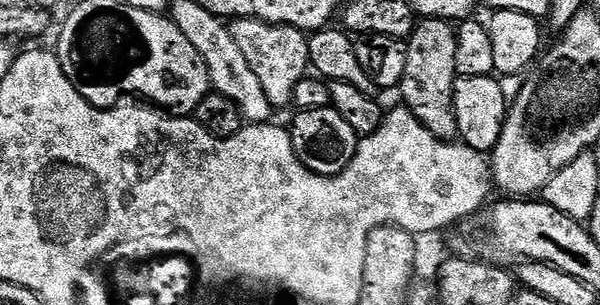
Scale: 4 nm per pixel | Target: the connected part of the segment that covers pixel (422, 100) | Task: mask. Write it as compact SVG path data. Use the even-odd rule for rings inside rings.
M437 17L421 20L412 36L406 41L406 71L402 74L398 86L398 94L402 100L403 108L408 109L434 135L443 141L451 141L458 134L458 119L454 115L454 83L457 79L456 56L458 55L458 43L456 42L456 29L453 22L440 21Z

